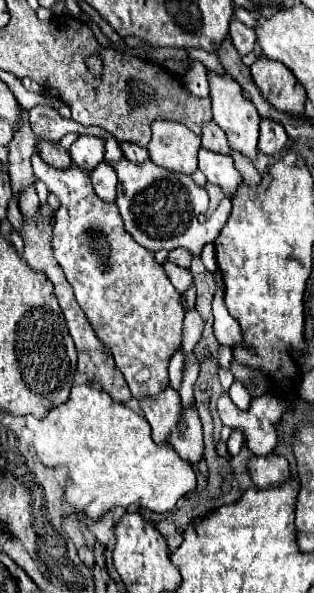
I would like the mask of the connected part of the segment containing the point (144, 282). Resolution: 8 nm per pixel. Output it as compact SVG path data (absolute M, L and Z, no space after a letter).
M37 149L33 153L31 163L33 163L35 177L41 179L47 185L49 193L57 195L61 203L55 213L51 245L57 263L63 267L65 277L75 291L79 307L87 315L97 337L111 349L115 365L123 373L133 397L139 401L147 397L155 397L159 391L163 391L169 385L167 365L171 355L181 349L183 331L179 329L179 323L183 323L183 315L185 315L181 293L177 293L177 289L171 285L163 267L155 261L155 255L145 247L141 247L137 241L133 241L131 235L123 229L123 219L117 211L117 205L97 199L93 185L89 183L87 171L79 167L71 167L67 171L53 169L41 159L41 153Z

